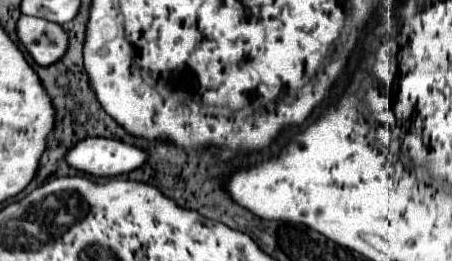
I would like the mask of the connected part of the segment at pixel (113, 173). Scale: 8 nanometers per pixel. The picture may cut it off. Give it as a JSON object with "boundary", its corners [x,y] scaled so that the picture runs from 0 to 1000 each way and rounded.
{"boundary":[[[186,529],[142,598],[146,628],[181,667],[212,682],[257,682],[314,636],[323,613],[314,567],[243,529]]]}

